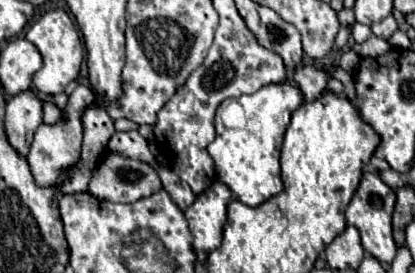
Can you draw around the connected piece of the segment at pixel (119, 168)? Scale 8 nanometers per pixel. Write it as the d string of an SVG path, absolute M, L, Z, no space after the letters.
M112 154L98 162L88 192L108 202L136 202L160 188L162 182L150 164Z

